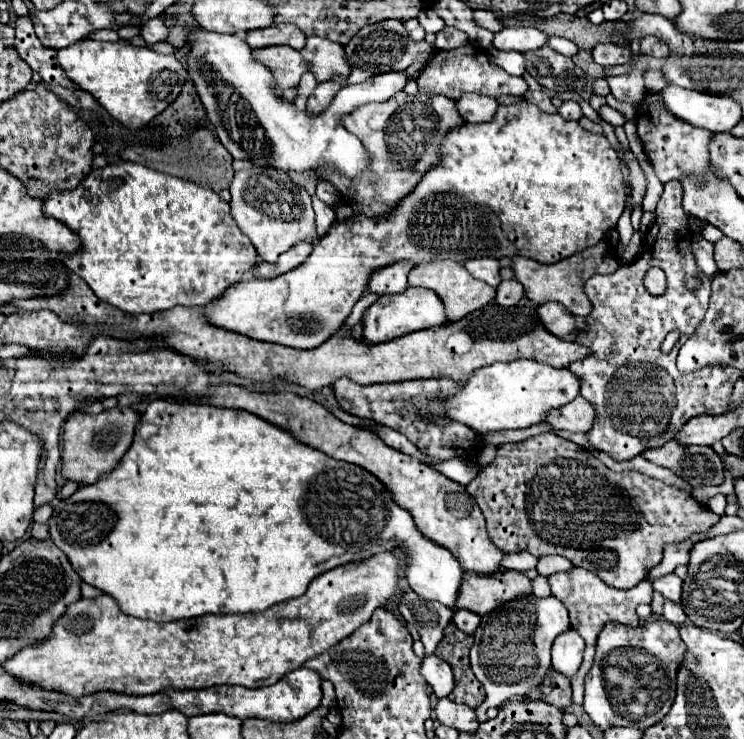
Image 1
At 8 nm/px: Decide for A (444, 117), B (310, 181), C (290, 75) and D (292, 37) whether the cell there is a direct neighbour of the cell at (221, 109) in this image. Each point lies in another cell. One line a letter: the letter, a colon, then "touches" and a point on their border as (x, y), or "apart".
A: touches (357, 138)
B: touches (306, 171)
C: touches (265, 68)
D: touches (247, 43)

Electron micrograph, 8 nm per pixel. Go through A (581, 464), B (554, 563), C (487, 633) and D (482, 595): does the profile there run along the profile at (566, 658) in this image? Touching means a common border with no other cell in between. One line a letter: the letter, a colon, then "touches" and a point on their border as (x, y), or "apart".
A: apart
B: apart
C: touches (552, 644)
D: apart

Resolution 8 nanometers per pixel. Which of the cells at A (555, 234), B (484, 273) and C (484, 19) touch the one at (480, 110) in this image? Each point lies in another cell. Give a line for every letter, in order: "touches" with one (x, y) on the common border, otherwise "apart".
A: touches (483, 121)
B: apart
C: apart

